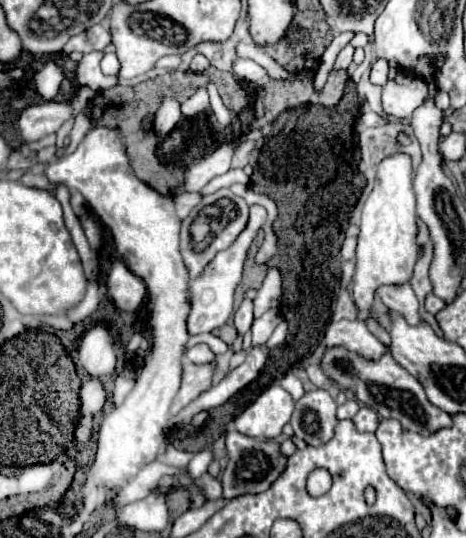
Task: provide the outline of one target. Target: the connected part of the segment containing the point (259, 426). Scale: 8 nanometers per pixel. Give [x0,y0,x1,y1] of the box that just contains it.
[234,380,292,439]

